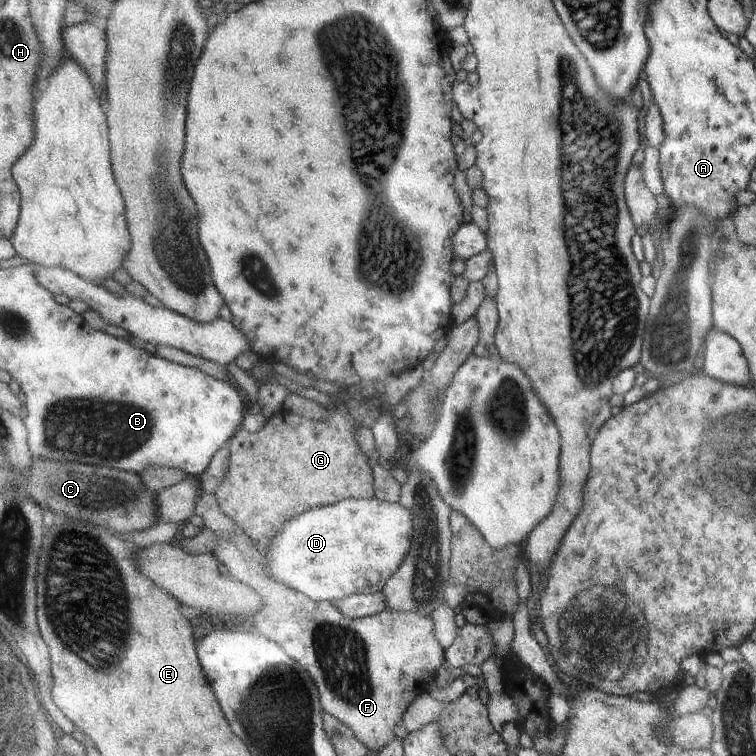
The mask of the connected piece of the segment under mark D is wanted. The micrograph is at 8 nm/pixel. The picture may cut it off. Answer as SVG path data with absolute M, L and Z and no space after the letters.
M377 498L341 500L287 522L266 554L267 572L277 582L317 602L333 603L351 594L378 593L405 562L413 532L413 514L402 504Z

